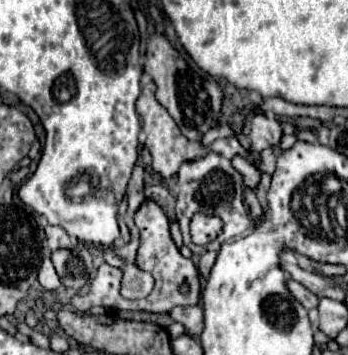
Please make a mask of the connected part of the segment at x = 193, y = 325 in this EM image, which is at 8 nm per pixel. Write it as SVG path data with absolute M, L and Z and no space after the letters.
M175 307L171 313L173 321L181 323L191 337L199 337L203 331L203 309L197 307Z

